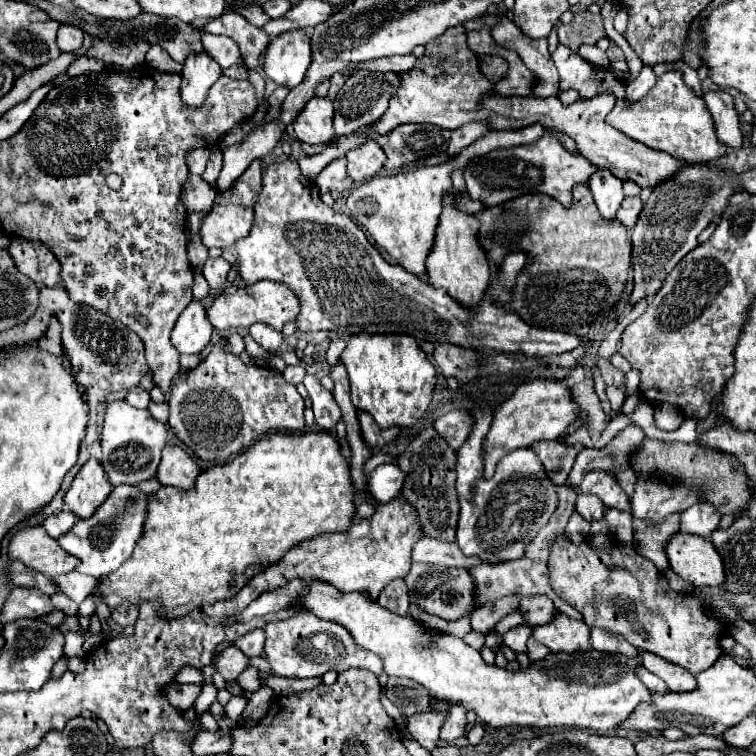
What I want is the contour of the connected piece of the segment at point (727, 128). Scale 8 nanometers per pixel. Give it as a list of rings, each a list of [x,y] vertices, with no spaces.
[[[710,90],[704,92],[704,102],[714,118],[716,132],[720,142],[724,142],[730,148],[742,146],[742,132],[738,126],[738,112],[734,110],[734,98],[722,90]]]

